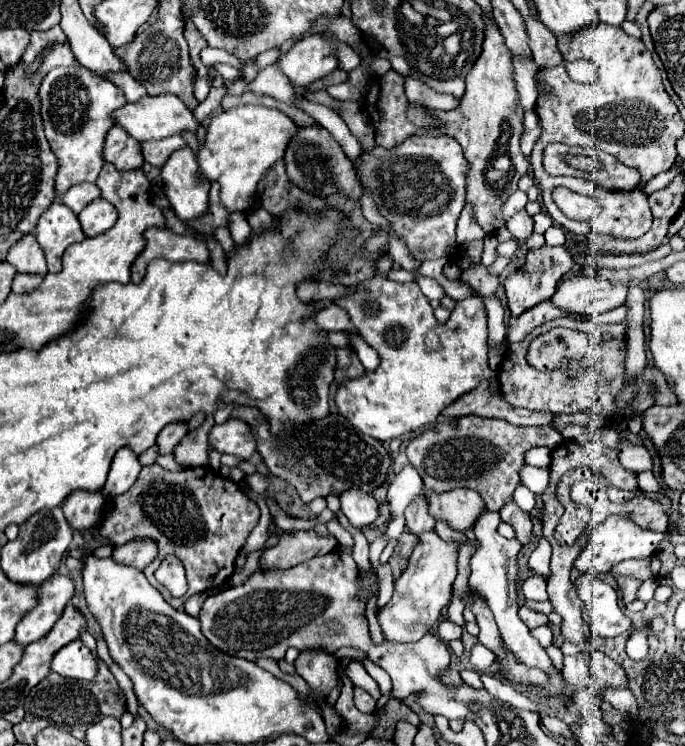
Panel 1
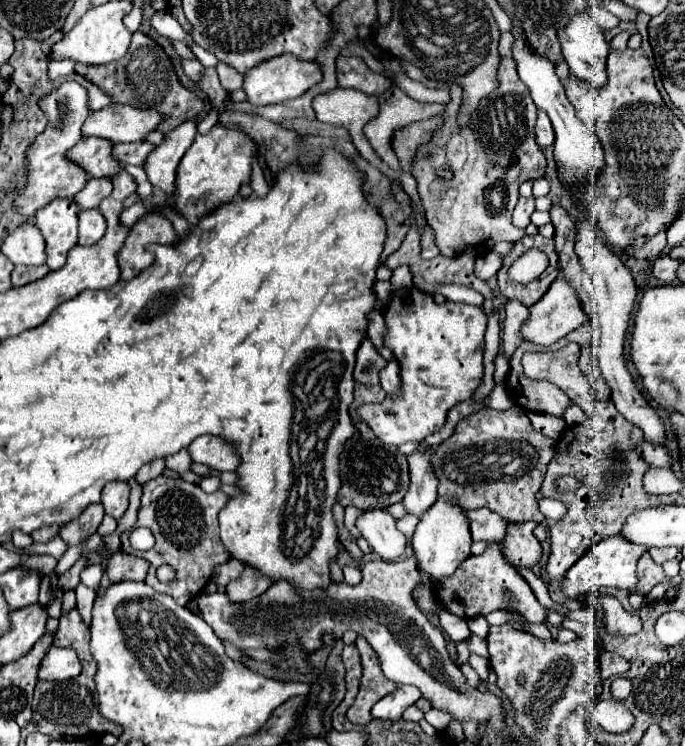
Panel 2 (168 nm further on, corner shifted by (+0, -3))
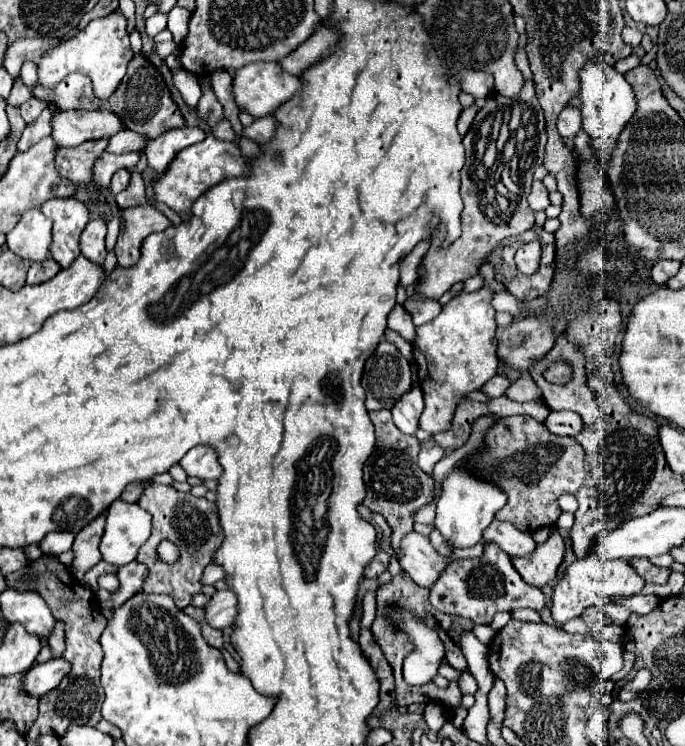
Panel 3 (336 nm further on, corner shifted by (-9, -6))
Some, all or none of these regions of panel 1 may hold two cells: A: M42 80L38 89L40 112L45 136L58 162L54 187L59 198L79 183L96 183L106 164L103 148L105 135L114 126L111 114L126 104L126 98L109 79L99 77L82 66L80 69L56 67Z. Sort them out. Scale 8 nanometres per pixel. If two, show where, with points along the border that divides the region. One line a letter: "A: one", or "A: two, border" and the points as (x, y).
A: one

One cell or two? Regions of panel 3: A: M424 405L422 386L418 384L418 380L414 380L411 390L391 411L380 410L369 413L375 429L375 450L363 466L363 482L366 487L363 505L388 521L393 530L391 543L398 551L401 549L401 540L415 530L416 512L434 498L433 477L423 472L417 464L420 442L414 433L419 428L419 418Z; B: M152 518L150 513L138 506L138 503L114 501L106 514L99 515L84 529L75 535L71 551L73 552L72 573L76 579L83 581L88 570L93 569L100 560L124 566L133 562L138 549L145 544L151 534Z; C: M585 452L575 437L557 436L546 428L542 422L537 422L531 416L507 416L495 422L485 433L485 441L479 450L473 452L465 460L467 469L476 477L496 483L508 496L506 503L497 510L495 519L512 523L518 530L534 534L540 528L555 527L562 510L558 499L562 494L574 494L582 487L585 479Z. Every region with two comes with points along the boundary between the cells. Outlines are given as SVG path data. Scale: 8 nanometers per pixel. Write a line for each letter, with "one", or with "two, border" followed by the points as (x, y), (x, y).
A: two, border (391, 411), (393, 423), (404, 433), (413, 435)
B: two, border (106, 514), (104, 530), (98, 544), (98, 549), (103, 559)
C: one

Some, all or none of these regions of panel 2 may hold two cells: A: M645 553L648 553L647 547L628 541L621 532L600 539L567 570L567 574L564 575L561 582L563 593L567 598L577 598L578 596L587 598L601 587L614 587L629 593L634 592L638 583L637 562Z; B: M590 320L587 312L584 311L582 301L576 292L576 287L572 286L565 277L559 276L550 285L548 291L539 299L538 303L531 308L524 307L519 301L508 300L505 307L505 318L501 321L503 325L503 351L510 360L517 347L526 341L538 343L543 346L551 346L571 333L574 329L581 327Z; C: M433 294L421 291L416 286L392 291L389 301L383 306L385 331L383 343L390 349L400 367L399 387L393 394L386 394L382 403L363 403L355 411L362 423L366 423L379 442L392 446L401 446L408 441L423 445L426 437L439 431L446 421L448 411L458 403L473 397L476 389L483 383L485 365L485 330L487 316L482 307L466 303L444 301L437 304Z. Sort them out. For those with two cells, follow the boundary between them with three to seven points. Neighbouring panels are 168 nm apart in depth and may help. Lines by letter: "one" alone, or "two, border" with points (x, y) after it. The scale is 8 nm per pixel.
A: one
B: two, border (529, 308), (529, 316), (521, 327), (521, 338), (523, 340)
C: one

